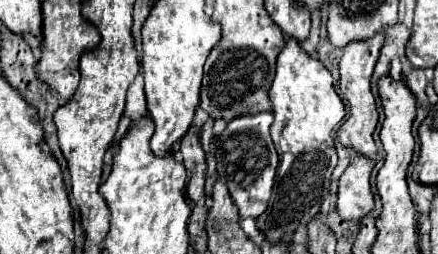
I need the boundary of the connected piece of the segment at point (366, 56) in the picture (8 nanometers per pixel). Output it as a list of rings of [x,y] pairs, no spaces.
[[[384,31],[376,33],[370,39],[364,39],[364,41],[350,41],[350,45],[344,47],[344,55],[338,63],[340,89],[344,89],[344,97],[346,97],[348,107],[350,107],[350,113],[338,131],[338,139],[344,147],[354,149],[360,155],[366,155],[370,159],[376,155],[376,145],[374,145],[372,133],[374,133],[376,123],[378,123],[378,111],[376,111],[374,95],[370,91],[370,79],[372,79],[372,73],[374,73],[374,67],[376,67],[376,61],[380,57],[380,49],[382,49],[384,41],[386,41]]]

